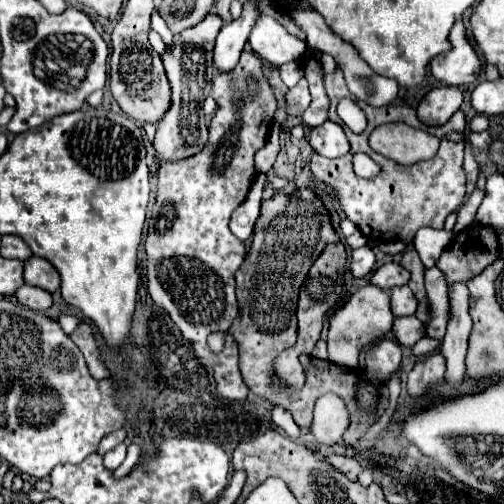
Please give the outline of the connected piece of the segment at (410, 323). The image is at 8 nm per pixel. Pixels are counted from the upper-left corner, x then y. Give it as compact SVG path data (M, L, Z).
M415 316L395 318L393 334L395 334L395 340L397 340L401 346L411 348L417 340L421 340L421 338L425 336L425 328L423 328L423 324L421 324Z

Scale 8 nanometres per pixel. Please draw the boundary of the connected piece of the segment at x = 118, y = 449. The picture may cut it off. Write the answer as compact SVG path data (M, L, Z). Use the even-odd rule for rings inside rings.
M119 444L115 446L113 450L109 450L103 458L103 466L107 466L107 470L115 470L127 456L127 446L125 444Z

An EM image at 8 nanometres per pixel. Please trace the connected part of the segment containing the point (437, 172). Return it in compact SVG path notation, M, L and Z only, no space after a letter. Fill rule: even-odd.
M337 64L337 68L335 68L333 74L325 74L325 90L327 90L327 96L331 100L329 120L333 120L333 122L337 122L337 124L343 126L343 130L345 130L345 134L347 134L347 138L351 142L351 152L347 156L335 158L335 160L329 160L329 158L313 154L309 168L311 168L313 176L319 182L323 182L323 184L327 184L327 186L331 186L335 190L335 194L339 198L339 204L341 204L341 210L345 212L345 216L359 228L359 232L367 240L373 240L373 242L401 240L401 242L411 244L415 232L421 226L443 228L445 218L461 206L463 196L465 196L465 172L463 172L465 140L453 142L453 140L447 138L451 132L465 134L467 120L465 120L463 112L461 110L455 112L445 126L425 128L429 132L437 132L437 136L441 138L441 148L439 148L439 152L431 160L415 162L411 166L403 166L403 164L397 164L395 160L389 160L389 158L377 154L375 150L371 150L371 146L367 144L367 140L369 140L369 134L371 134L371 130L375 126L387 124L387 122L405 122L405 124L409 124L413 128L423 128L425 124L419 122L419 118L415 114L415 108L411 108L411 106L395 106L395 104L389 104L385 108L375 108L375 106L371 106L371 104L363 102L363 100L357 100L357 104L365 110L365 114L369 118L369 124L367 124L367 128L361 134L355 134L355 132L349 130L347 124L341 122L341 118L335 112L335 106L337 106L337 102L341 98L353 98L355 100L355 96L349 92L349 88L345 84L343 70L339 68L339 64ZM353 152L365 152L365 154L369 154L381 166L381 174L375 176L375 178L371 178L371 180L355 176L353 162L351 162L351 154Z

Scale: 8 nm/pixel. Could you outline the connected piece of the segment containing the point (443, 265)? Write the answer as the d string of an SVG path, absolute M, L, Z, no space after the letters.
M473 224L453 236L437 260L437 268L445 274L447 286L451 288L455 282L471 280L471 276L477 276L495 260L499 260L495 230Z

